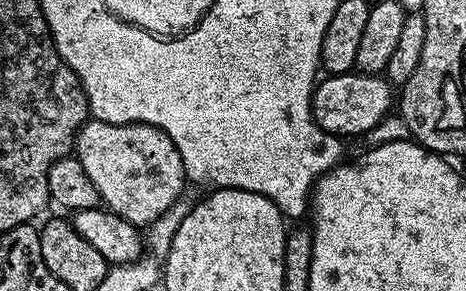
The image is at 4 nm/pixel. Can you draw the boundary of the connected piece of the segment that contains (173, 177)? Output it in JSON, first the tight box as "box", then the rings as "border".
{"box":[74,118,185,229],"border":[[[89,118],[76,134],[74,158],[86,169],[86,177],[94,181],[101,204],[141,229],[162,217],[185,194],[184,166],[174,141],[145,123],[118,125]]]}

